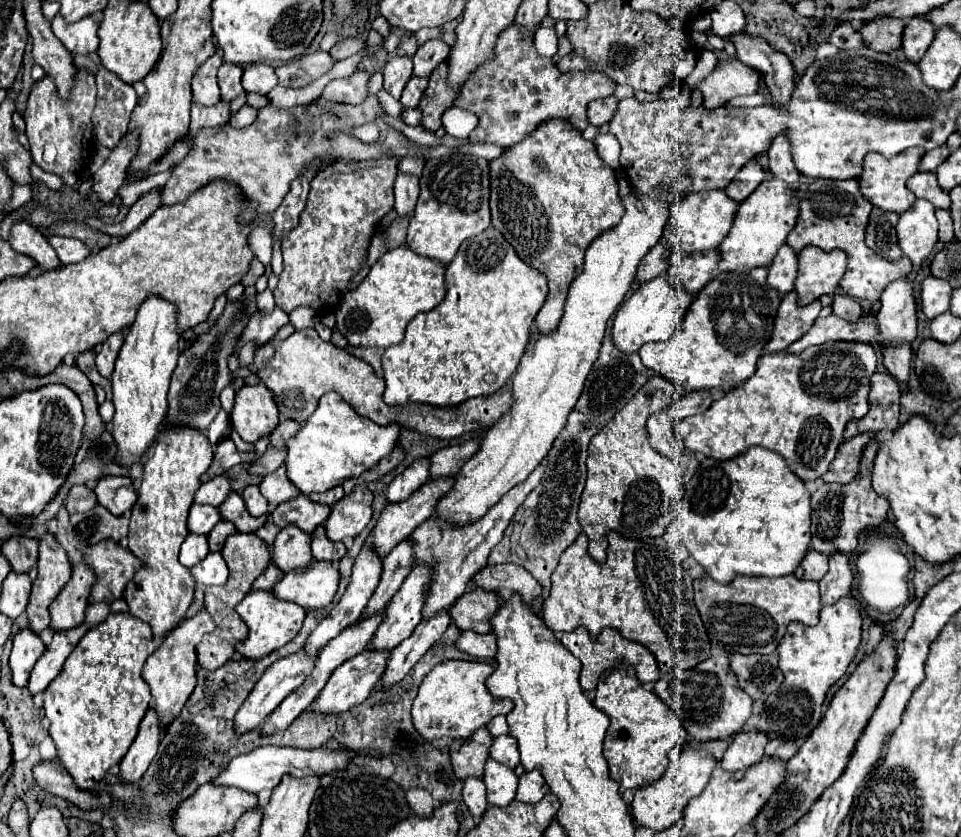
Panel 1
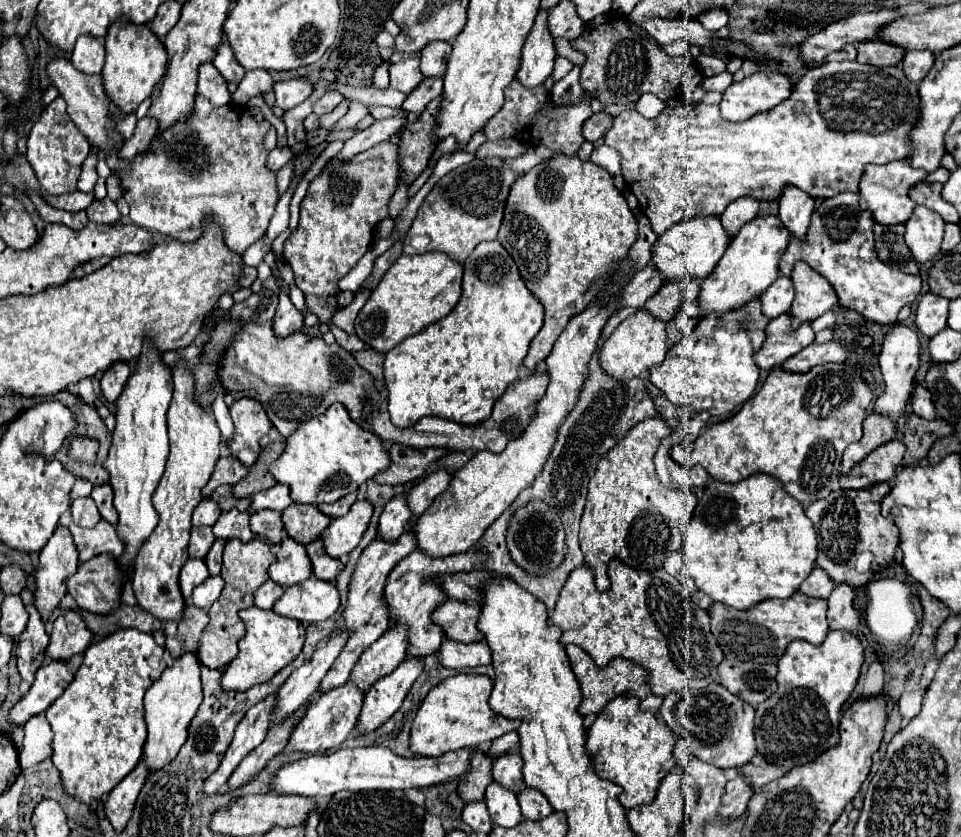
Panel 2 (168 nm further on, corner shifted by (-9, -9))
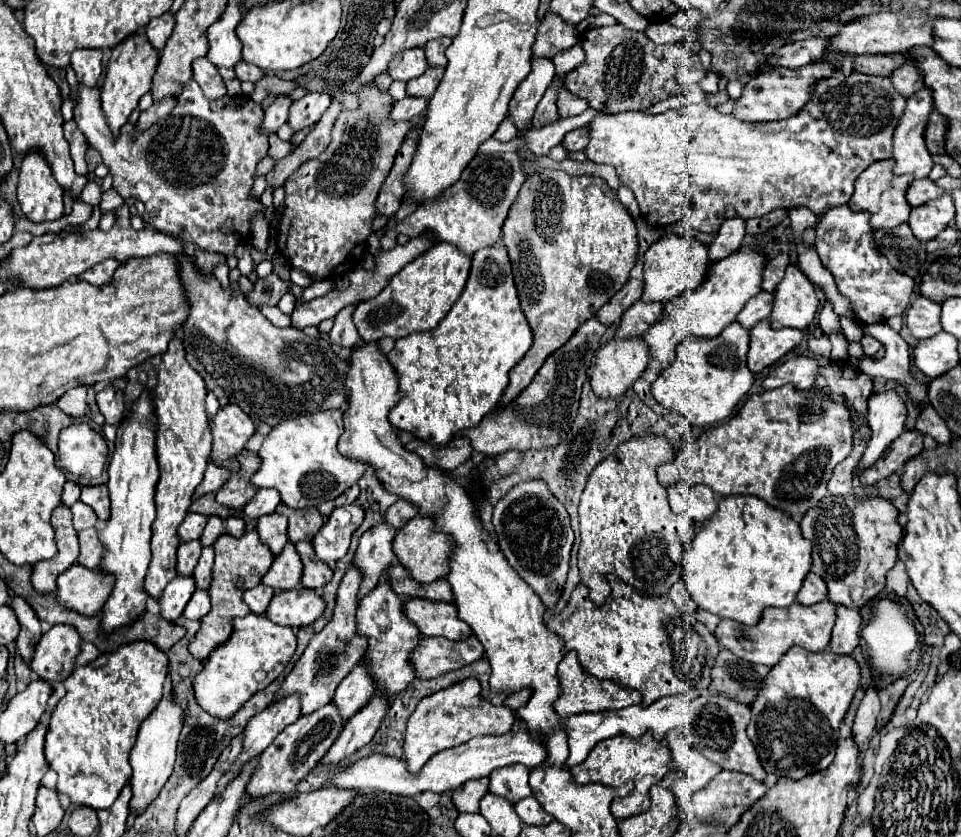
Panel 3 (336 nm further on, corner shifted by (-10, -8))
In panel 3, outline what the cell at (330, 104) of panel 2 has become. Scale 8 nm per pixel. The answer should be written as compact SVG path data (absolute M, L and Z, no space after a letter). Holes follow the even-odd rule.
M308 92L306 96L302 96L300 100L292 102L290 106L290 116L288 116L288 124L294 132L300 132L308 126L312 126L314 122L320 120L322 112L330 106L330 96L328 94L318 94L318 92Z

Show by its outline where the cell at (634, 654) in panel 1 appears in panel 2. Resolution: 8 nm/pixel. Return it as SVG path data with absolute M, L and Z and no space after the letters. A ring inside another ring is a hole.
M565 645L569 661L573 665L573 671L579 679L581 685L581 693L583 693L583 701L579 705L579 713L581 715L589 715L589 713L599 713L611 699L615 699L617 695L623 693L635 693L639 699L645 699L647 695L651 695L651 685L649 685L649 673L645 671L645 667L629 661L629 659L611 659L611 663L607 667L597 667L595 661L591 659L591 655L587 651L583 651L577 645Z

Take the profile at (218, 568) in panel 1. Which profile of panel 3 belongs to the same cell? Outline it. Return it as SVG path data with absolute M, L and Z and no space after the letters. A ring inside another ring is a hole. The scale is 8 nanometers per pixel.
M196 590L190 598L190 602L186 604L184 608L184 618L188 620L202 620L206 614L210 612L210 598L208 598L208 592L204 590Z

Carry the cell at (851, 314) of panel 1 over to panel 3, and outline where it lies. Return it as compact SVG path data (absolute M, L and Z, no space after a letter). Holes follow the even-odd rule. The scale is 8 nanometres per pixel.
M864 334L862 336L862 340L860 340L860 344L862 344L862 350L864 350L864 354L866 356L874 356L880 348L882 348L882 344L876 340L876 338L872 338L872 336L868 336L868 334Z

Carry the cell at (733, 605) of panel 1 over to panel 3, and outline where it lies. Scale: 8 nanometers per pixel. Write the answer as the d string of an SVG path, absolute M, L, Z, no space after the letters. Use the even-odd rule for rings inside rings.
M810 572L804 578L804 584L796 598L800 604L794 602L788 608L766 608L762 614L762 620L752 628L740 626L740 622L720 622L720 626L716 628L716 638L722 648L728 648L738 658L752 664L766 664L766 666L778 664L778 660L792 646L800 646L808 652L822 652L830 644L830 634L836 622L836 606L832 606L832 602L826 600L826 594L828 590L824 586L824 580L818 574Z

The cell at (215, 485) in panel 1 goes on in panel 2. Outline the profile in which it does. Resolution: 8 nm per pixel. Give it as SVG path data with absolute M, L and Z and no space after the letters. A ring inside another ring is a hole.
M205 497L193 511L193 525L213 525L221 515L221 507L217 501Z

